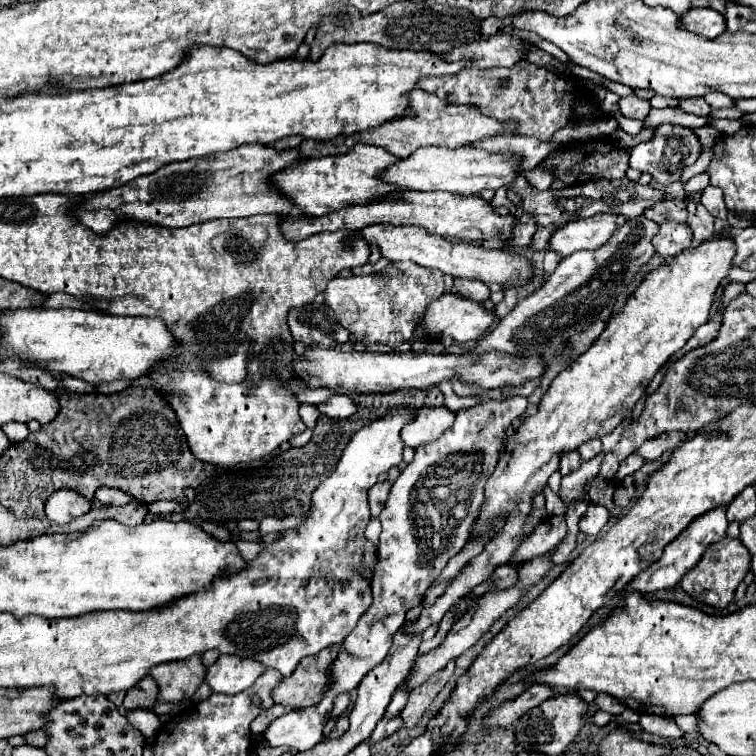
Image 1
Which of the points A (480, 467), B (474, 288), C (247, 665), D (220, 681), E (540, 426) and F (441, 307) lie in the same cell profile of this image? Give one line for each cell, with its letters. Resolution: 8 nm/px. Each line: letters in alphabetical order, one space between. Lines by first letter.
A
B
C D
E
F

